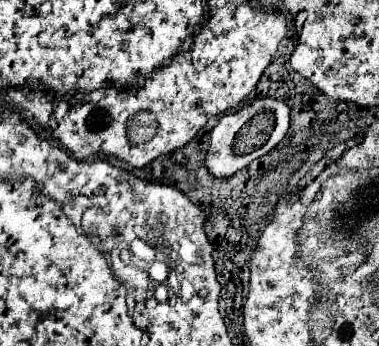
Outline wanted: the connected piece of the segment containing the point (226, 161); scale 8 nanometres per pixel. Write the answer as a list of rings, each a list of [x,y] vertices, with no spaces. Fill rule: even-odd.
[[[257,98],[241,110],[227,114],[219,120],[219,124],[211,132],[211,144],[205,158],[205,166],[217,178],[233,176],[235,172],[247,168],[259,156],[271,152],[289,130],[289,112],[291,108],[285,100],[279,98]]]

